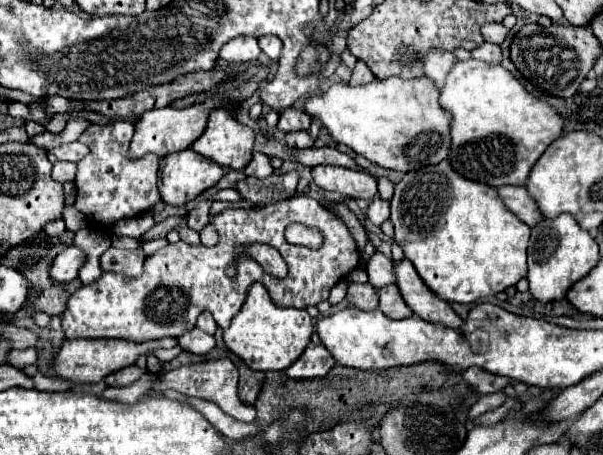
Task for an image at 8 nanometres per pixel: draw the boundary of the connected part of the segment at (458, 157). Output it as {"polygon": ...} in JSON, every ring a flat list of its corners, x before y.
{"polygon":[[476,59,454,63,454,67,446,77,444,87,440,89,440,107,452,115,450,121,452,143,448,155,452,169,470,181,486,183,490,187,524,185,532,165,546,151,546,147,562,133,560,115,550,105,530,95,518,83,518,79,502,65,490,65]]}

